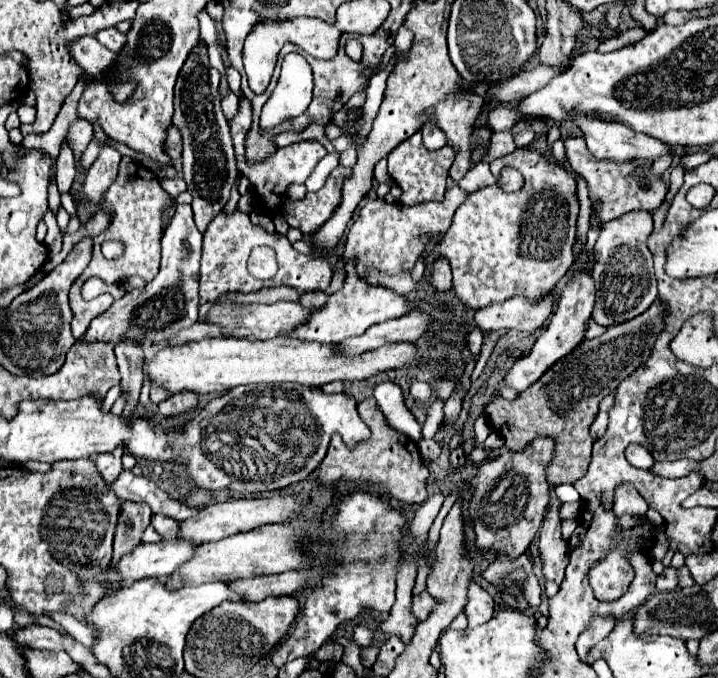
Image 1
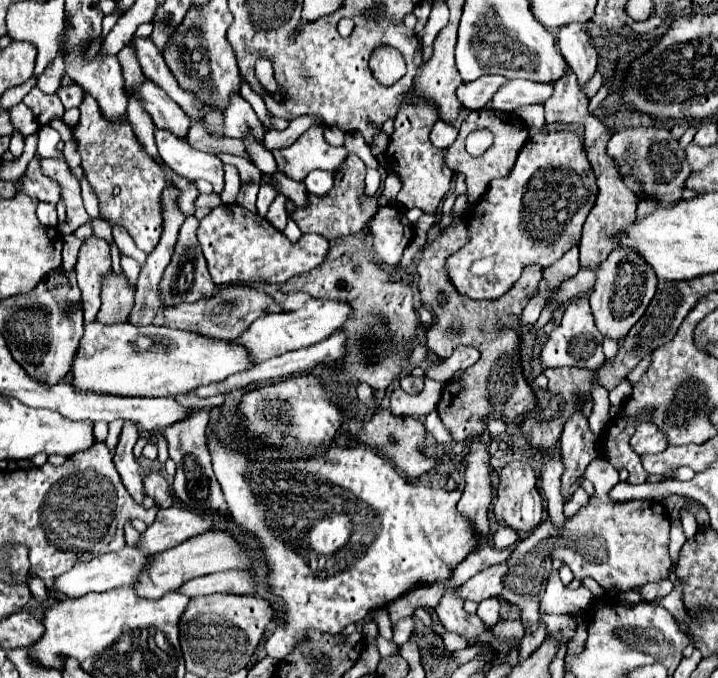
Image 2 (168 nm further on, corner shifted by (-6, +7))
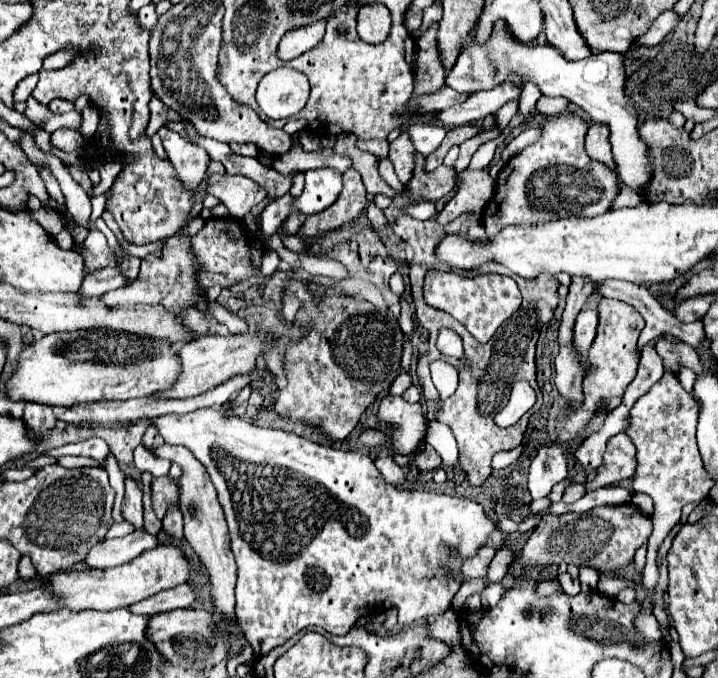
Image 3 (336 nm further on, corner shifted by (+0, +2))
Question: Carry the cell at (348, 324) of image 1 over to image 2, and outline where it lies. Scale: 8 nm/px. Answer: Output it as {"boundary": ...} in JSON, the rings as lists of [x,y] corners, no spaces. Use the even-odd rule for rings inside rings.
{"boundary":[[[309,299],[301,309],[295,311],[281,311],[267,317],[259,317],[253,321],[245,333],[235,337],[231,343],[237,343],[247,349],[251,363],[263,363],[273,355],[283,355],[293,349],[301,349],[313,345],[317,341],[327,339],[333,331],[337,331],[351,315],[351,307],[343,301],[329,301],[329,299]]]}

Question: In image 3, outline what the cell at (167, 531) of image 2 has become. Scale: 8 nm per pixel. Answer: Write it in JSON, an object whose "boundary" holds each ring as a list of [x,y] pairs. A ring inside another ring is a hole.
{"boundary":[[[135,530],[133,534],[125,538],[113,538],[113,540],[103,540],[93,550],[89,550],[85,564],[89,568],[115,568],[121,564],[131,562],[139,554],[153,550],[161,544],[159,534],[149,534],[147,530]]]}

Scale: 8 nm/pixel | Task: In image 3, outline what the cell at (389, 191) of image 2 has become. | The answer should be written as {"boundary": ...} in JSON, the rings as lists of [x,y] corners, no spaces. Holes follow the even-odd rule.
{"boundary":[[[381,158],[381,160],[379,160],[379,174],[381,174],[381,178],[383,178],[397,194],[401,194],[401,192],[405,190],[405,186],[399,182],[399,178],[397,178],[397,174],[395,174],[393,164],[391,164],[389,158]]]}

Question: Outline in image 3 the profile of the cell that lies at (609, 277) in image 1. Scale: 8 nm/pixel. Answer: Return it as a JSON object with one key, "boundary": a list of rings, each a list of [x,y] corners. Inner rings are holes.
{"boundary":[[[601,298],[597,304],[597,314],[599,314],[597,336],[595,336],[595,342],[589,350],[591,352],[589,362],[595,366],[595,370],[583,380],[583,394],[585,394],[583,406],[575,414],[567,412],[567,414],[557,418],[557,438],[561,442],[577,438],[585,430],[593,412],[601,404],[607,404],[609,410],[617,408],[621,404],[621,398],[623,398],[627,384],[635,378],[635,372],[637,372],[637,364],[639,364],[637,340],[639,340],[639,334],[645,326],[645,320],[639,314],[639,310],[627,302],[621,302],[621,300]]]}

